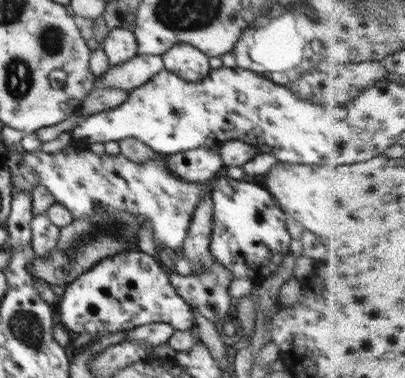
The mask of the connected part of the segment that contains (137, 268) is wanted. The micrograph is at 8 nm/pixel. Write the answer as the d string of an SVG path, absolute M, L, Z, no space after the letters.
M122 250L114 256L102 259L90 270L78 276L76 280L66 286L64 295L54 304L56 320L62 322L62 326L71 334L79 335L88 332L94 339L116 333L124 329L133 329L150 323L168 323L175 330L188 330L194 325L192 308L184 302L180 294L170 285L167 273L152 256L140 251Z

